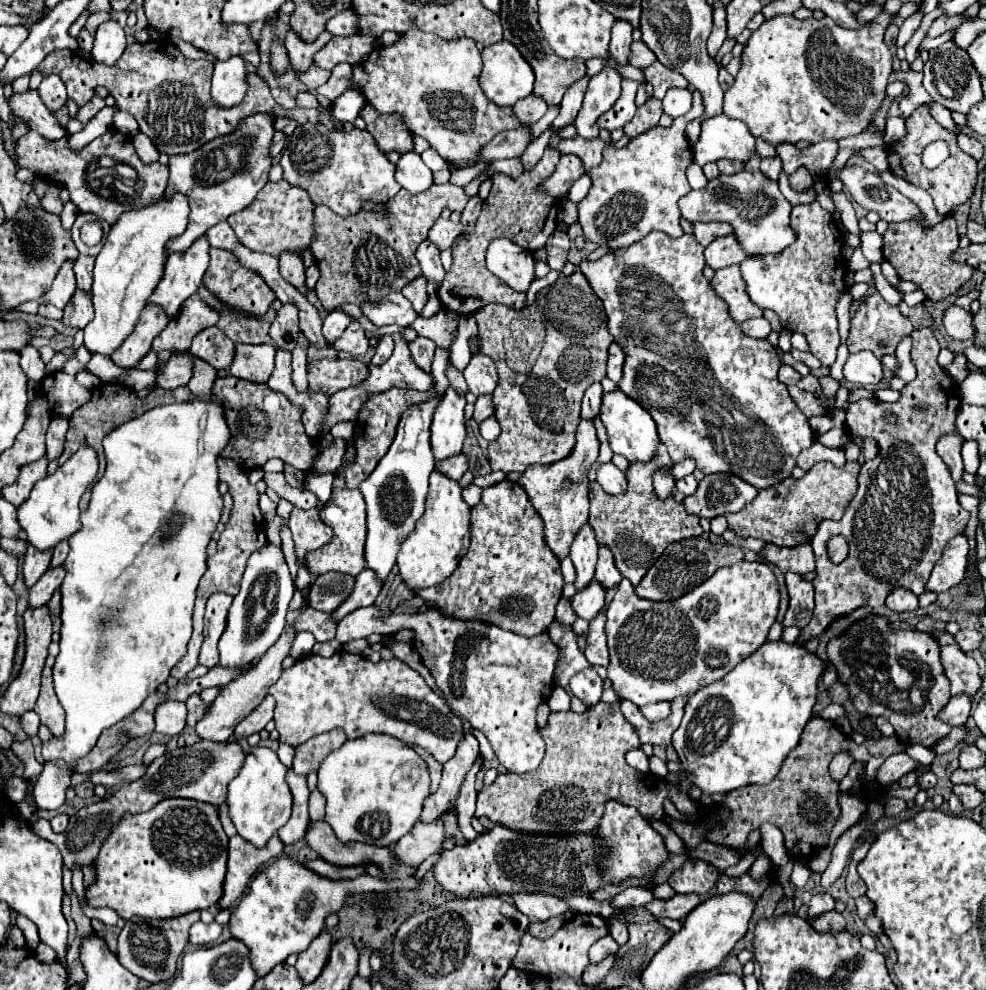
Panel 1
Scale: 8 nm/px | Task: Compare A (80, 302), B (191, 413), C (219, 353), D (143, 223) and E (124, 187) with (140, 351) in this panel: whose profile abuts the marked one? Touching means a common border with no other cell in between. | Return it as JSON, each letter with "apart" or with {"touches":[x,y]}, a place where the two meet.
{"A":"apart","B":"apart","C":"apart","D":{"touches":[130,331]},"E":"apart"}

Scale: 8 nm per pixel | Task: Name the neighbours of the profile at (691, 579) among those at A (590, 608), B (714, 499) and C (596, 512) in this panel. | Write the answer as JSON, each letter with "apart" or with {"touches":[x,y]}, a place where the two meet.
{"A":"apart","B":"apart","C":{"touches":[658,557]}}

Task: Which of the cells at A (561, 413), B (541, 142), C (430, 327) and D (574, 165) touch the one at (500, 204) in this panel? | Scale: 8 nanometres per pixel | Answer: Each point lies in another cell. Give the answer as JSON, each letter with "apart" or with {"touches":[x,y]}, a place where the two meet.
{"A":{"touches":[500,304]},"B":{"touches":[538,161]},"C":{"touches":[451,310]},"D":{"touches":[544,181]}}

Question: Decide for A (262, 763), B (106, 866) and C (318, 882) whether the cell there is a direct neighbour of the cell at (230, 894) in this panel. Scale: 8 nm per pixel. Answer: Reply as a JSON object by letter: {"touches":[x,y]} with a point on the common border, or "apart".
{"A":{"touches":[252,844]},"B":{"touches":[225,872]},"C":{"touches":[245,890]}}

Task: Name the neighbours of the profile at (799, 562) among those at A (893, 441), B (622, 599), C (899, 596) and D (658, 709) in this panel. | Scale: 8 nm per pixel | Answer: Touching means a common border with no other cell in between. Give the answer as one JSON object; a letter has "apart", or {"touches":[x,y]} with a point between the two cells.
{"A":{"touches":[813,555]},"B":{"touches":[764,561]},"C":"apart","D":"apart"}

